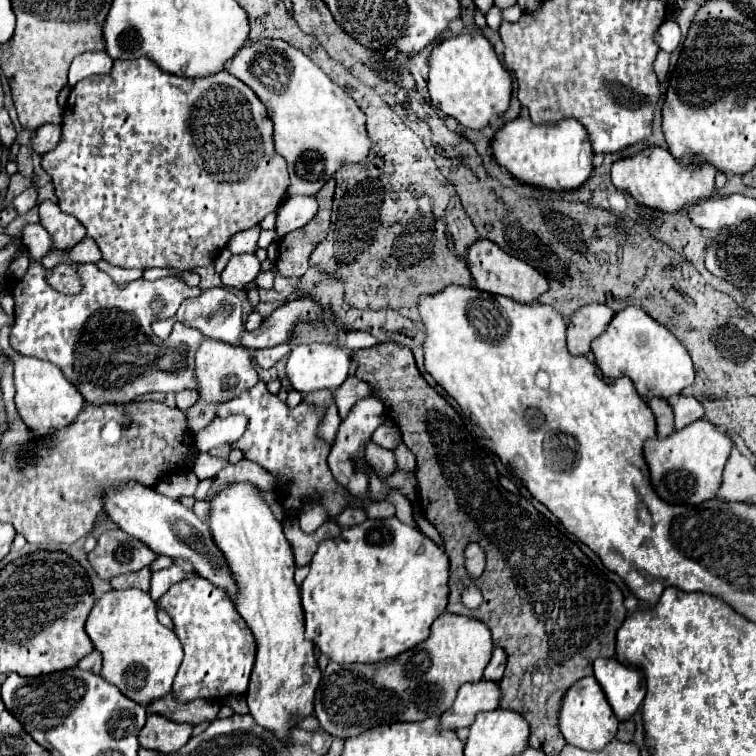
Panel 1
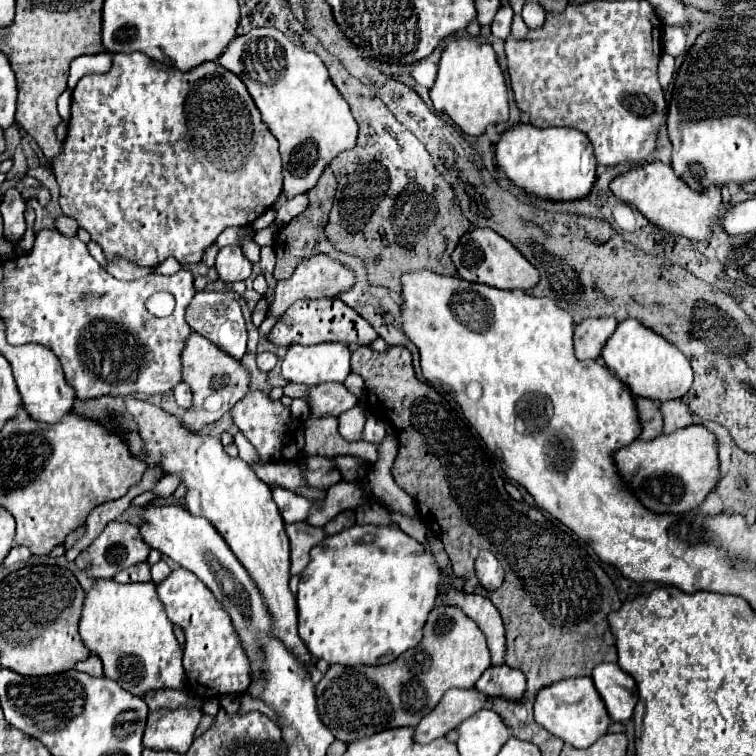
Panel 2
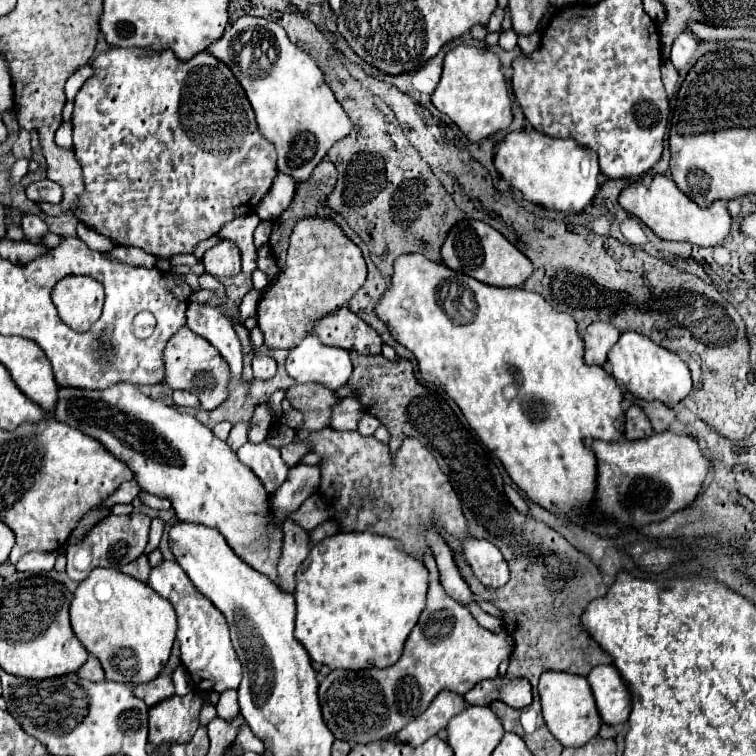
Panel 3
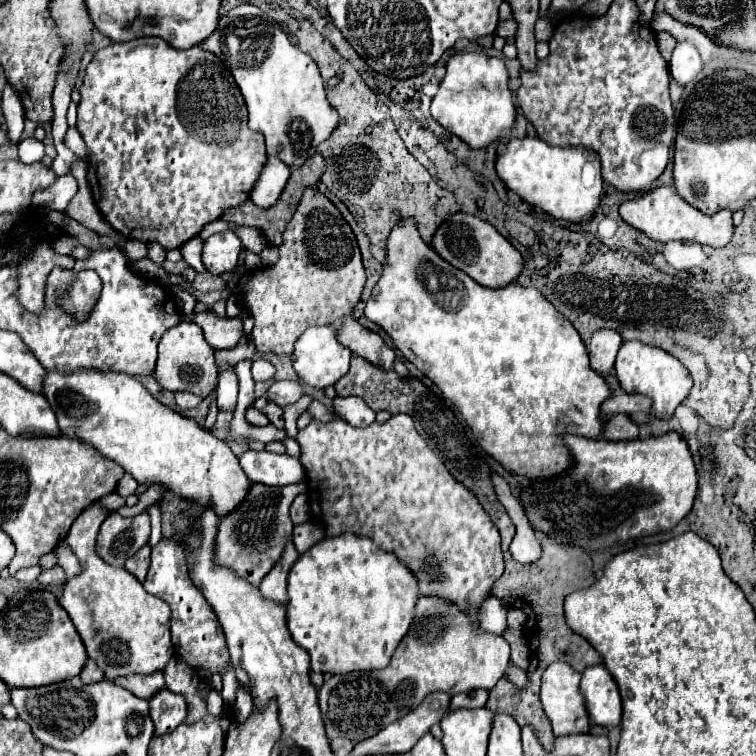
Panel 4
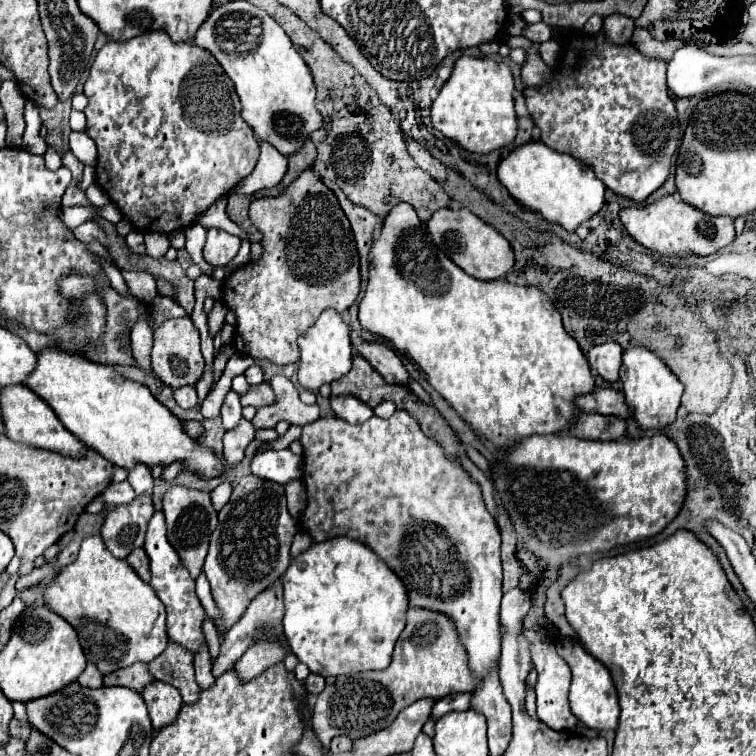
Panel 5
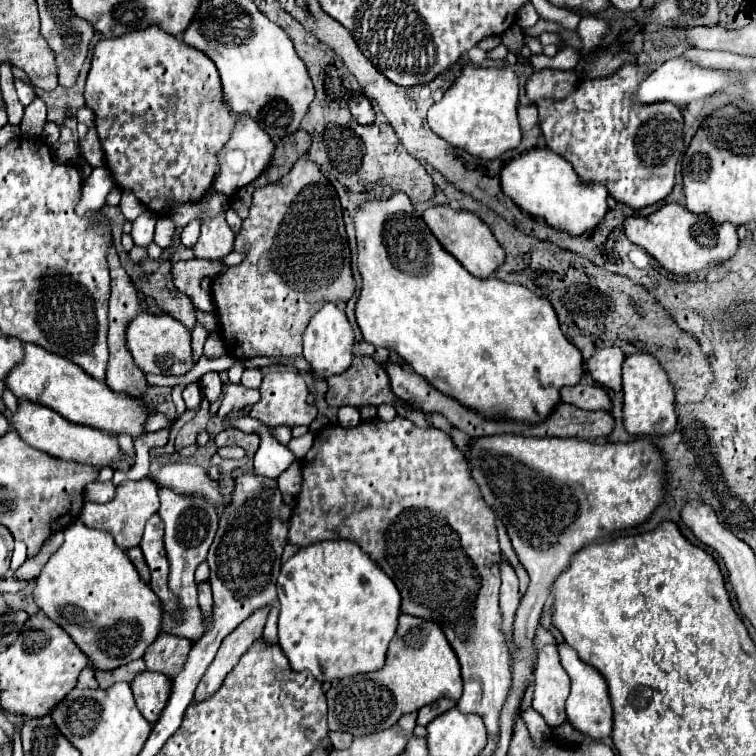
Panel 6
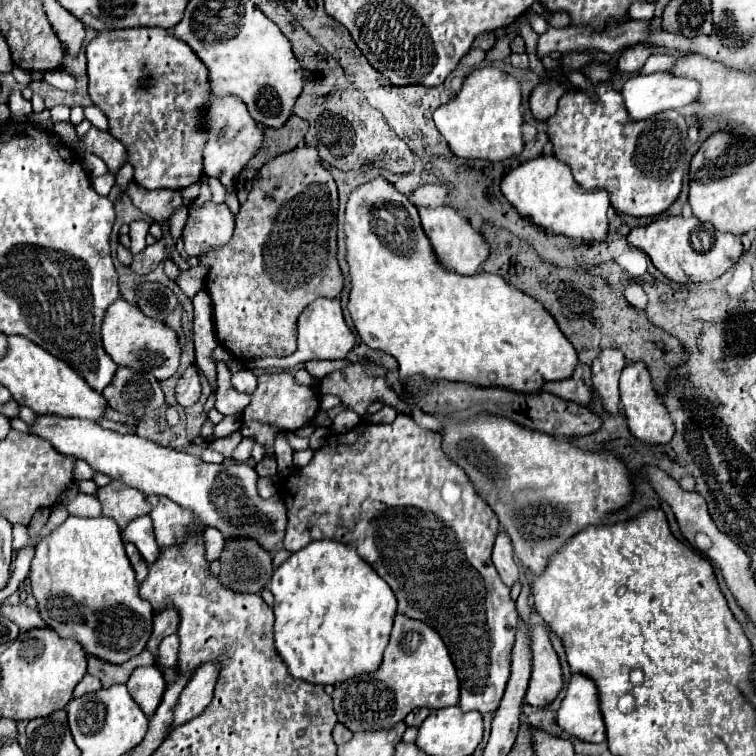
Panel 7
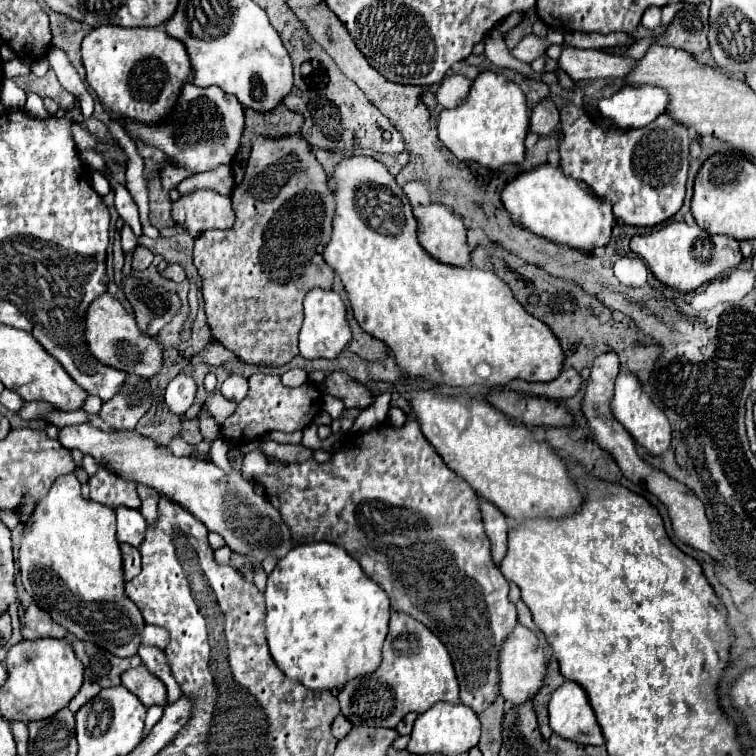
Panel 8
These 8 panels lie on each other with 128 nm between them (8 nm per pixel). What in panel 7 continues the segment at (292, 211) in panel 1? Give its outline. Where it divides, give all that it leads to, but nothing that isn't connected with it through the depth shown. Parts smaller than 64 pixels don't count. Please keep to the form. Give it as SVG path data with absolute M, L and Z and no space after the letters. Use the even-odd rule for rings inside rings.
M234 96L210 98L210 106L206 110L206 126L208 142L204 148L204 172L210 178L218 178L226 188L232 188L248 160L256 156L256 150L260 150L260 144L264 142L264 128L254 122L246 104Z

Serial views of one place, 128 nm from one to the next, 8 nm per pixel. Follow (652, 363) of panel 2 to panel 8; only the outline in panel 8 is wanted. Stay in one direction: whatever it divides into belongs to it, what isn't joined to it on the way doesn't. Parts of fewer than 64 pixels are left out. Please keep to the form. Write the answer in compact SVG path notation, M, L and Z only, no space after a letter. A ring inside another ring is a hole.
M620 374L616 380L616 392L614 392L614 400L612 400L612 412L616 416L616 420L620 420L620 424L630 432L630 436L644 446L650 454L660 456L668 450L670 446L670 422L666 418L666 414L656 408L654 402L648 400L648 394L642 392L642 384L638 380L638 376L632 374Z

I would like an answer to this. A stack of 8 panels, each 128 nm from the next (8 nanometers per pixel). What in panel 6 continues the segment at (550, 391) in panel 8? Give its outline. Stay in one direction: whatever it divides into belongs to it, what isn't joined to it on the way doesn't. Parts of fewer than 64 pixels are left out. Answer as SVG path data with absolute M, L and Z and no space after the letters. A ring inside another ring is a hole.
M576 384L572 388L562 388L562 402L574 404L582 410L606 410L610 412L612 400L602 386Z

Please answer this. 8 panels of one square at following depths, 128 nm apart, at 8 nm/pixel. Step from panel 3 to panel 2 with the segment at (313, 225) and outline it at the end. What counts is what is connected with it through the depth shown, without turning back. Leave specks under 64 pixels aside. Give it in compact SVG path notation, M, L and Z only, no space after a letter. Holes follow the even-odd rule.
M316 254L304 262L300 262L300 266L296 268L296 272L292 274L292 278L288 280L280 280L276 284L276 296L274 296L274 304L270 306L270 310L276 314L276 318L280 318L296 300L310 300L310 298L334 298L340 292L348 290L354 284L354 274L344 268L342 264L338 264L336 260Z

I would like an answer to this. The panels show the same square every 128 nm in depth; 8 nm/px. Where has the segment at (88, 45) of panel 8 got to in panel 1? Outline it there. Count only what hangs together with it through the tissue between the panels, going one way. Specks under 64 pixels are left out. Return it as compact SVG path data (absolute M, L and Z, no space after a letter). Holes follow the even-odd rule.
M150 58L138 60L116 60L114 68L106 76L82 78L70 92L64 116L62 116L62 138L58 146L42 156L42 168L50 174L54 192L58 196L58 206L76 216L88 230L88 236L98 244L102 258L120 268L176 268L194 270L198 266L208 266L226 248L228 240L252 226L258 226L270 212L276 212L286 200L286 190L290 184L286 160L278 156L272 140L272 122L260 98L228 72L218 72L208 78L180 78L160 70Z

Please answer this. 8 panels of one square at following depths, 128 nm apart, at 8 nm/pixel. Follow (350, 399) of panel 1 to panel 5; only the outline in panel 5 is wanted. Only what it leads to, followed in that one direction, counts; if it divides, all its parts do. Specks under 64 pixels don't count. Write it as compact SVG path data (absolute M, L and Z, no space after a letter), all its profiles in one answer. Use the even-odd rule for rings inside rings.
M268 382L252 386L250 392L242 396L242 406L260 408L260 406L268 406L268 404L274 404L274 402L276 402L276 396L274 396L272 386Z

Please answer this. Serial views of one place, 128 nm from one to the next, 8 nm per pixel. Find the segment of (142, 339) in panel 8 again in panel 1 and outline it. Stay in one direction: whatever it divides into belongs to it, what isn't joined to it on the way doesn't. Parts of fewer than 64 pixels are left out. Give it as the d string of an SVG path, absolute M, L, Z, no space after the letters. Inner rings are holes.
M206 338L196 352L196 378L200 382L200 398L186 412L188 414L188 420L186 420L188 430L192 434L202 430L208 422L212 422L216 418L214 410L216 410L218 402L226 402L226 400L232 400L234 396L240 396L244 390L252 388L260 380L254 364L252 364L252 356L250 356L248 348L230 346L224 342L210 340L210 338Z

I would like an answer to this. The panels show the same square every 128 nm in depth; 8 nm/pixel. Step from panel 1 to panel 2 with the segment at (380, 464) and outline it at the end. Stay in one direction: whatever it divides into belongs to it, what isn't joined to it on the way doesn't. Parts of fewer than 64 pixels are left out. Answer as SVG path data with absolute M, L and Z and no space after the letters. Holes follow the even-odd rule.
M358 404L356 408L344 412L338 420L340 420L338 430L340 430L340 434L342 434L344 440L348 440L348 442L358 442L358 440L362 440L362 432L364 432L366 416L362 414L360 404Z

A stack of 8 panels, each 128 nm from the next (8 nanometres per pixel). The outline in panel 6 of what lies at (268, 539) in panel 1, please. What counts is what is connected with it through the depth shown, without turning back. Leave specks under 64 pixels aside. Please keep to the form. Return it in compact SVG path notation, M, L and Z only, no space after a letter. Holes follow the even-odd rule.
M24 344L24 362L8 374L6 386L14 392L16 398L28 398L30 402L44 404L74 424L90 426L108 432L110 436L128 434L132 438L140 438L146 434L144 424L150 414L148 402L108 390L104 380L90 378L78 364L72 364L70 360L56 356L36 344Z

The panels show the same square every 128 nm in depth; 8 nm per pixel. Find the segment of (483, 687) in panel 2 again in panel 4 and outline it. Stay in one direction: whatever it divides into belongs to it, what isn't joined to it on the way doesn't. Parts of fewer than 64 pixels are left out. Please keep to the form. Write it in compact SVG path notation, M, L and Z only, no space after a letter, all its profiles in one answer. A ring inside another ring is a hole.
M474 690L468 694L452 696L452 710L458 708L482 708L488 700L488 690Z

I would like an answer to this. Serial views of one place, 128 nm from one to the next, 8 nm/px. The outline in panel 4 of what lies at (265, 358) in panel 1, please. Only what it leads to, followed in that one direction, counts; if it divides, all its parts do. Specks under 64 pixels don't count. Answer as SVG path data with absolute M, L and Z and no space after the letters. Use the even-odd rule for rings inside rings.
M258 358L258 360L252 362L252 378L254 378L256 382L272 380L274 372L276 372L276 368L274 368L268 360L264 360L264 358Z

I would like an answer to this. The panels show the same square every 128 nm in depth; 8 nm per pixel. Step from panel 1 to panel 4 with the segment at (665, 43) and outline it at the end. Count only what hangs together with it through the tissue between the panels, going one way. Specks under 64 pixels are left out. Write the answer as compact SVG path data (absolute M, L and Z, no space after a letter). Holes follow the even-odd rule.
M692 42L676 44L676 48L672 52L672 60L670 60L670 74L682 86L686 86L688 82L696 84L702 80L702 76L706 78L704 62L700 58L698 48Z

